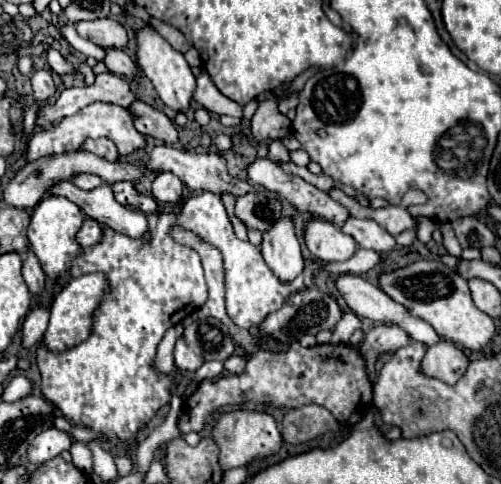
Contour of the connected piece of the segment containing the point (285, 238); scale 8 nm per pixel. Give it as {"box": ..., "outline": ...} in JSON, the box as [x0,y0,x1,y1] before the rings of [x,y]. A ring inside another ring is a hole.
{"box":[261,218,303,284],"outline":[[[291,218],[279,220],[271,228],[271,232],[263,234],[261,254],[269,270],[285,284],[295,280],[303,272],[301,246],[295,236]]]}

